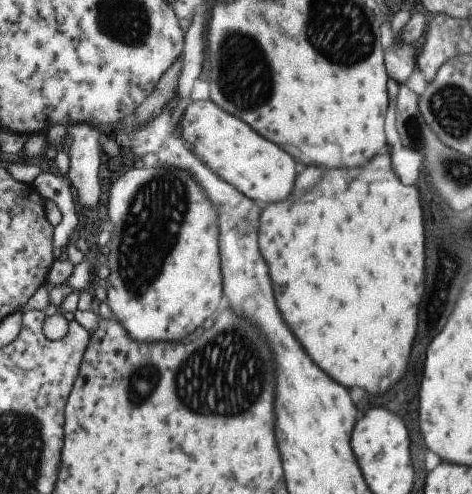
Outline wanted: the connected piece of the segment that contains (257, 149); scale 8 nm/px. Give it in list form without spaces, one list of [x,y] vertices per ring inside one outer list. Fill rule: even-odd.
[[[189,100],[178,119],[178,136],[203,165],[252,200],[281,201],[293,187],[293,159],[211,100]]]

